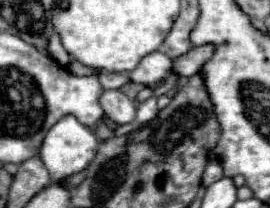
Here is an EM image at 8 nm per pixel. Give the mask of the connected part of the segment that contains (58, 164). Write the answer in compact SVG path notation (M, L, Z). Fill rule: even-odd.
M64 116L52 130L46 134L40 158L50 172L52 182L64 182L72 174L88 168L96 156L98 140L90 128L76 122L72 116Z

